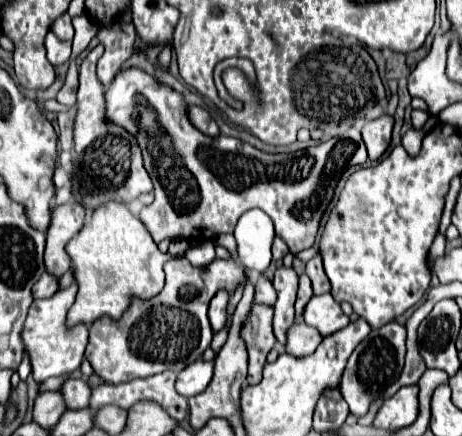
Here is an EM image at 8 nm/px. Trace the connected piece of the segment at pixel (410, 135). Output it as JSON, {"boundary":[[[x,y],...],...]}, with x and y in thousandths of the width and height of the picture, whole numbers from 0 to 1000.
{"boundary":[[[890,294],[890,298],[881,298],[881,303],[872,307],[872,335],[877,335],[877,344],[881,344],[890,358],[898,358],[898,353],[911,344],[911,321],[916,321],[916,312],[920,312],[920,303],[916,303],[911,294]]]}

